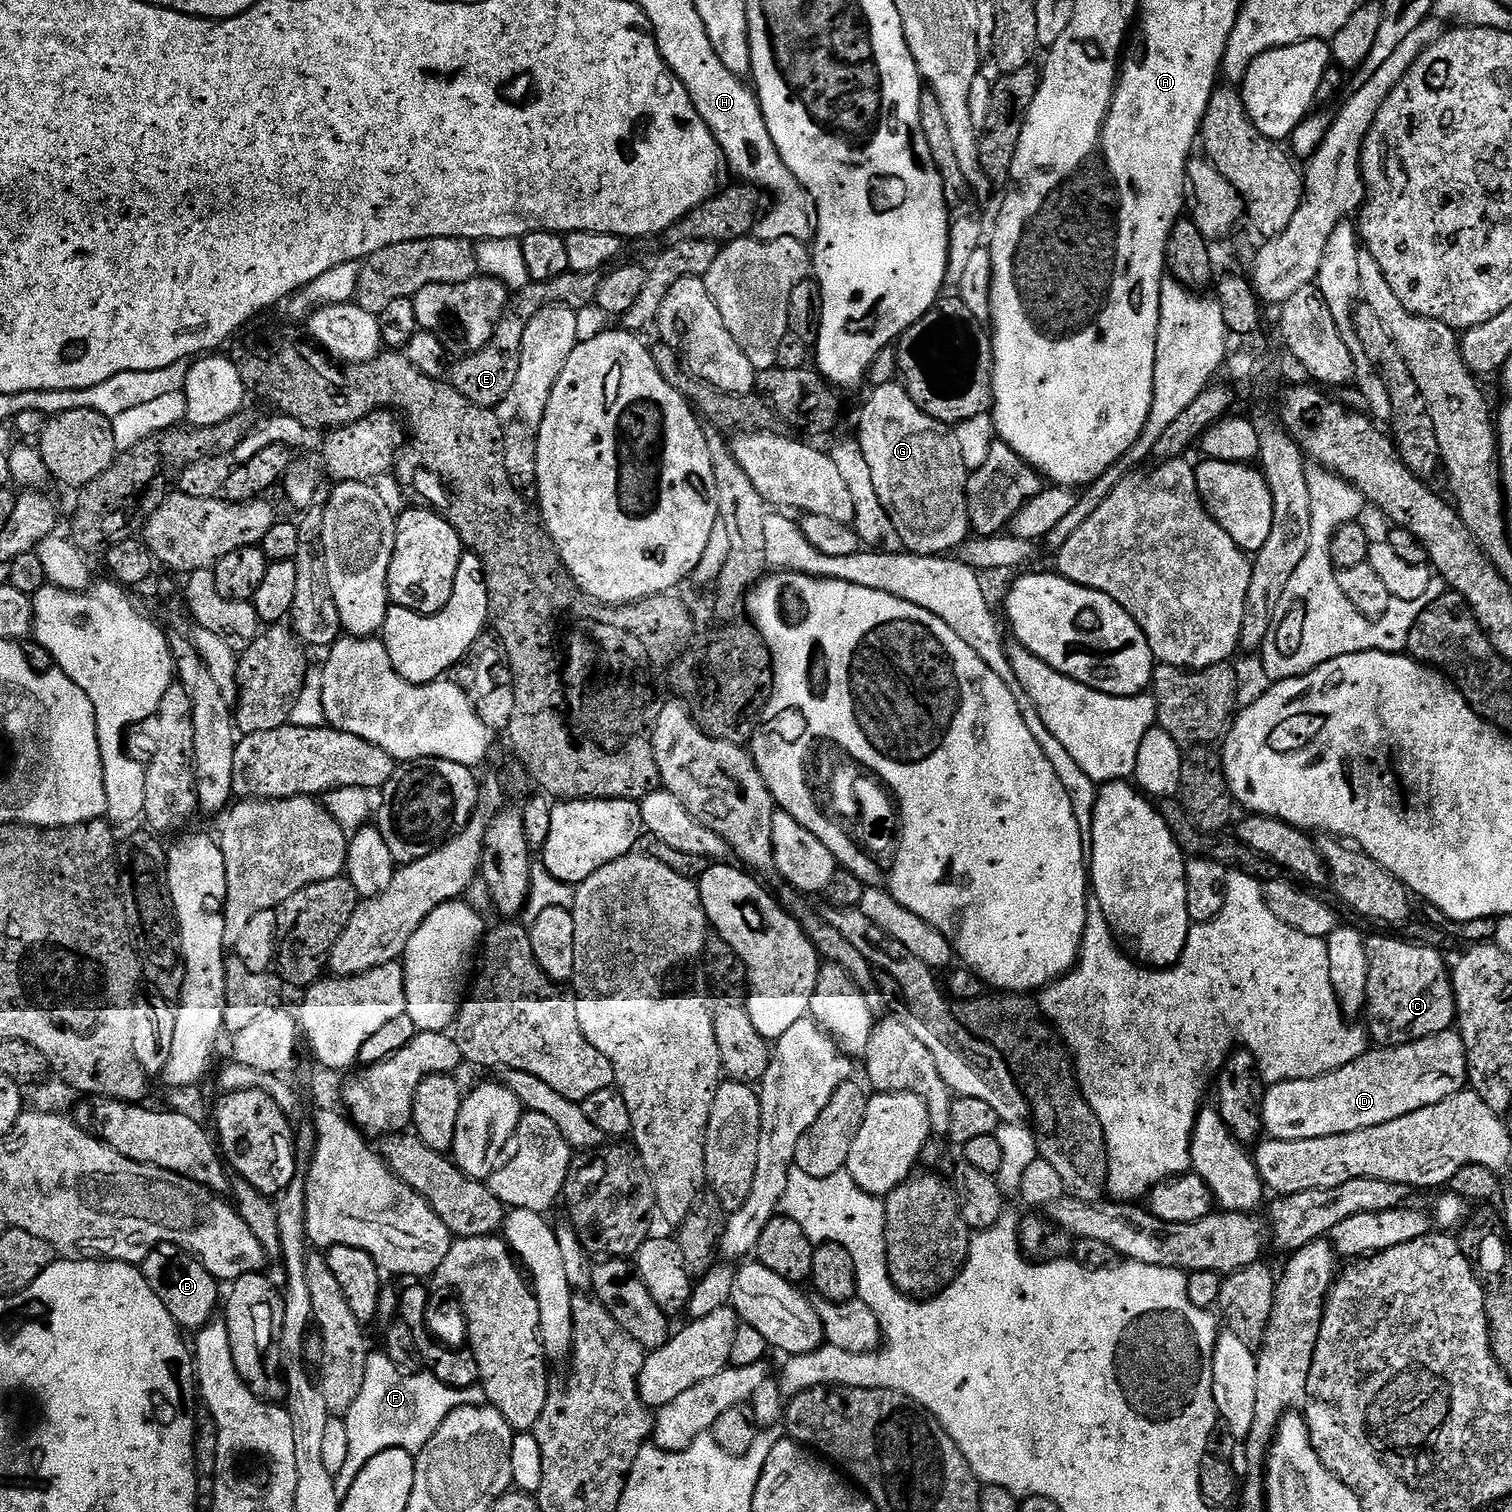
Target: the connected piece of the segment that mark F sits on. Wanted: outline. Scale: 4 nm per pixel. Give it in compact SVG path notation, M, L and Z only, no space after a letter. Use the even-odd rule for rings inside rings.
M373 1351L366 1362L366 1382L354 1401L354 1406L343 1417L350 1438L350 1454L336 1477L335 1493L343 1499L354 1484L354 1479L378 1454L391 1448L406 1448L419 1454L438 1426L453 1410L449 1389L438 1382L427 1371L404 1372L383 1351Z

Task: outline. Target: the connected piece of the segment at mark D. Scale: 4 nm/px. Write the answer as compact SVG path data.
M1449 1030L1439 1032L1433 1036L1427 1036L1421 1040L1415 1040L1409 1044L1398 1044L1395 1046L1376 1046L1364 1053L1354 1062L1342 1066L1333 1072L1327 1072L1321 1076L1301 1076L1298 1080L1289 1080L1285 1078L1282 1082L1271 1085L1265 1091L1264 1105L1262 1106L1262 1118L1264 1119L1265 1133L1273 1140L1301 1140L1302 1138L1330 1138L1334 1134L1350 1134L1354 1130L1362 1130L1370 1126L1382 1126L1382 1122L1394 1122L1394 1118L1402 1118L1419 1108L1434 1106L1442 1102L1442 1098L1450 1098L1454 1094L1465 1091L1468 1084L1468 1055L1466 1046L1462 1042L1459 1031Z

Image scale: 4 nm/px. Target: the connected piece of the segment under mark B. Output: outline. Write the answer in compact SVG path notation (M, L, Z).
M161 1244L160 1247L153 1248L144 1260L142 1271L146 1282L150 1282L150 1290L154 1290L158 1298L162 1298L162 1306L170 1310L170 1318L174 1318L181 1329L199 1330L213 1323L215 1316L212 1315L215 1312L217 1314L222 1304L222 1288L201 1260L197 1260L177 1244Z

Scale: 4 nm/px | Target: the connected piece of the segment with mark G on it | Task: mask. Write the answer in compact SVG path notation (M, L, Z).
M893 382L878 386L869 391L868 401L860 412L860 433L858 439L862 454L870 465L870 474L874 477L874 487L886 514L894 522L902 538L905 549L917 556L938 556L959 549L970 536L968 522L968 478L969 470L962 458L962 449L958 447L958 438L949 425L930 418L929 414L914 404L903 384Z

